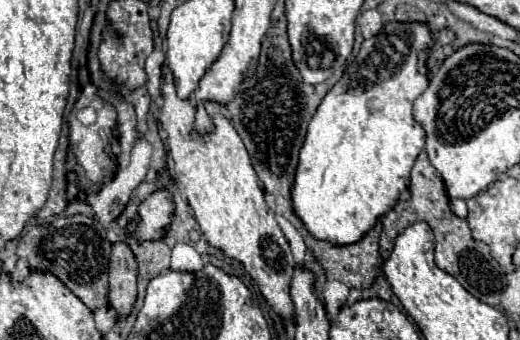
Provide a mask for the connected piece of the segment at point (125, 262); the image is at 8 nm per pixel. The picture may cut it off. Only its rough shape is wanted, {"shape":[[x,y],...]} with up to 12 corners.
{"shape":[[114,243],[108,303],[118,317],[136,301],[138,263],[128,243]]}

